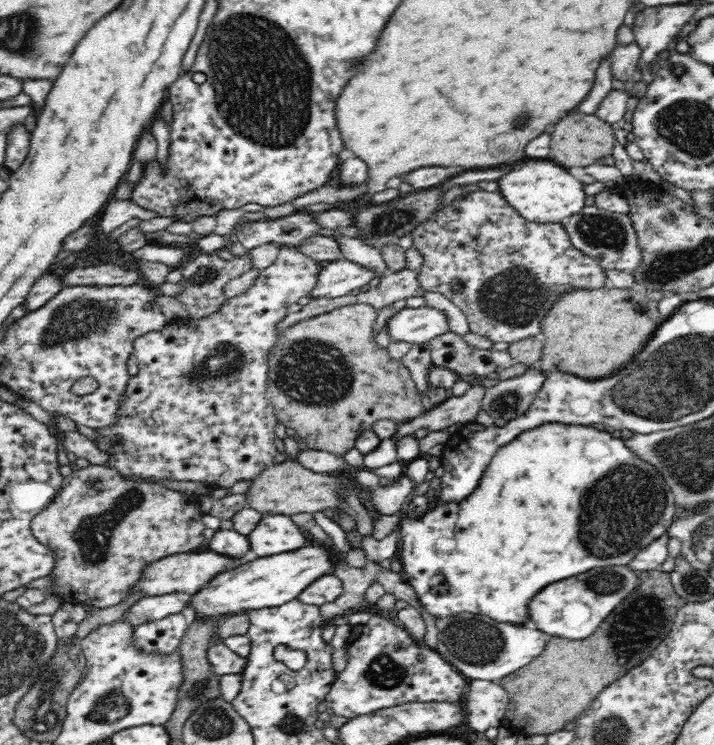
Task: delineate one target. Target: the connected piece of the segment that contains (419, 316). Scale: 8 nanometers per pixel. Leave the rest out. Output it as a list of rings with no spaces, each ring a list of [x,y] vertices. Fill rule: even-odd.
[[[423,306],[400,310],[387,321],[385,331],[390,343],[414,345],[430,343],[449,330],[444,315],[436,309]]]

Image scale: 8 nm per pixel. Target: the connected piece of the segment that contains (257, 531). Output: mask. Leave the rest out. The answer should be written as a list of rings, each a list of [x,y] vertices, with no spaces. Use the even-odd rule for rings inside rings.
[[[283,514],[263,515],[246,537],[251,556],[257,558],[298,550],[310,544],[306,533],[290,516]]]

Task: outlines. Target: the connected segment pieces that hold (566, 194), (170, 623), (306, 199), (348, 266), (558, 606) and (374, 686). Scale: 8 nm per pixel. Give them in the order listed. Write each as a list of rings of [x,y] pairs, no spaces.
[[[530,160],[504,174],[497,182],[497,192],[528,222],[550,224],[561,223],[582,210],[586,198],[583,186],[572,171],[556,165],[552,160]]]
[[[178,612],[168,618],[135,627],[131,634],[131,643],[136,650],[141,650],[145,654],[170,656],[174,652],[179,652],[179,646],[188,628],[190,626],[186,618]]]
[[[334,183],[319,186],[314,190],[304,191],[304,194],[296,196],[287,203],[293,206],[295,210],[302,210],[303,207],[310,204],[326,204],[335,203],[339,200],[349,200],[364,193],[366,190],[365,184],[360,186],[341,186]]]
[[[343,259],[325,263],[321,266],[315,288],[310,290],[308,297],[311,300],[342,297],[368,285],[372,278],[376,277],[371,270],[360,268],[351,260]]]
[[[608,566],[588,570],[588,574],[580,574],[564,582],[550,584],[530,598],[528,618],[536,624],[538,630],[546,634],[558,634],[570,640],[588,638],[620,600],[635,589],[637,574],[638,572],[630,570],[627,566]]]
[[[373,610],[363,625],[352,622],[345,648],[345,669],[335,678],[325,696],[325,704],[332,708],[333,714],[351,719],[408,702],[456,704],[464,699],[468,679],[448,664],[438,651],[416,642],[388,615]]]

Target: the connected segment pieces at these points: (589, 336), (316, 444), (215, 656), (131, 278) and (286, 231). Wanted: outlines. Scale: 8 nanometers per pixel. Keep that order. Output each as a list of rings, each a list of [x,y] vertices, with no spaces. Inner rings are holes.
[[[614,287],[612,290],[604,290],[604,288],[564,290],[560,296],[556,297],[556,302],[552,304],[552,308],[548,310],[548,314],[544,316],[541,323],[541,332],[546,335],[548,342],[544,345],[543,356],[537,366],[546,373],[562,370],[562,372],[580,374],[582,378],[608,376],[608,374],[616,372],[620,366],[624,366],[628,362],[628,358],[632,360],[632,356],[636,356],[644,348],[646,340],[665,320],[666,318],[659,314],[657,302],[650,300],[640,289]]]
[[[352,304],[300,322],[278,334],[269,354],[267,399],[272,403],[277,420],[288,429],[296,430],[302,447],[344,455],[355,448],[356,437],[362,431],[370,430],[376,420],[400,424],[423,414],[422,395],[418,393],[410,371],[402,360],[392,361],[388,352],[379,350],[374,342],[372,326],[376,317],[372,306]]]
[[[214,630],[210,635],[206,654],[213,671],[220,676],[238,674],[244,671],[247,664],[247,657],[240,656],[228,648],[218,630]]]
[[[111,263],[78,266],[62,276],[62,289],[74,286],[135,286],[140,282],[136,268],[122,269]]]
[[[294,212],[275,219],[264,218],[259,221],[242,219],[232,232],[248,251],[270,243],[296,246],[315,235],[314,232],[321,228],[311,220],[313,216],[314,213]]]

